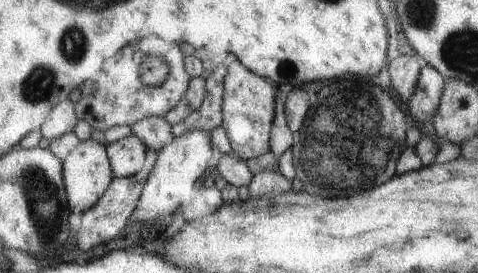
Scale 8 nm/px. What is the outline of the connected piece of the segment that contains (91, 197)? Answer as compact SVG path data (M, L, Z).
M92 138L80 141L79 145L71 151L69 157L64 159L64 180L70 209L73 213L84 214L88 209L91 209L108 191L114 179L107 143L101 143Z

